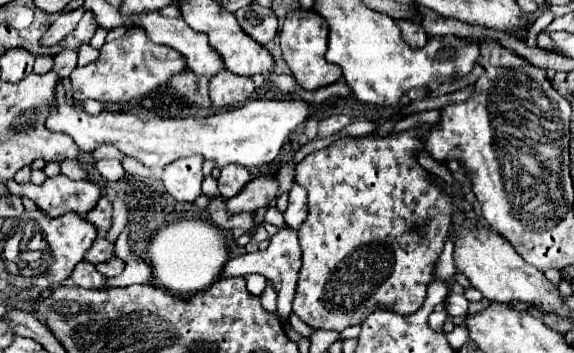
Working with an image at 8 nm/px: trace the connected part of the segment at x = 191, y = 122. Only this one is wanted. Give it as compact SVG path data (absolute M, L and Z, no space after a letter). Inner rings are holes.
M62 82L56 84L56 106L50 106L46 128L52 132L68 134L82 152L94 152L102 144L112 144L126 156L136 158L152 170L162 170L186 154L202 154L206 160L214 160L218 168L234 162L246 168L262 166L278 156L286 136L306 120L308 104L302 100L250 100L238 108L218 112L208 118L150 118L140 120L132 112L102 110L92 116L84 108L66 102Z

